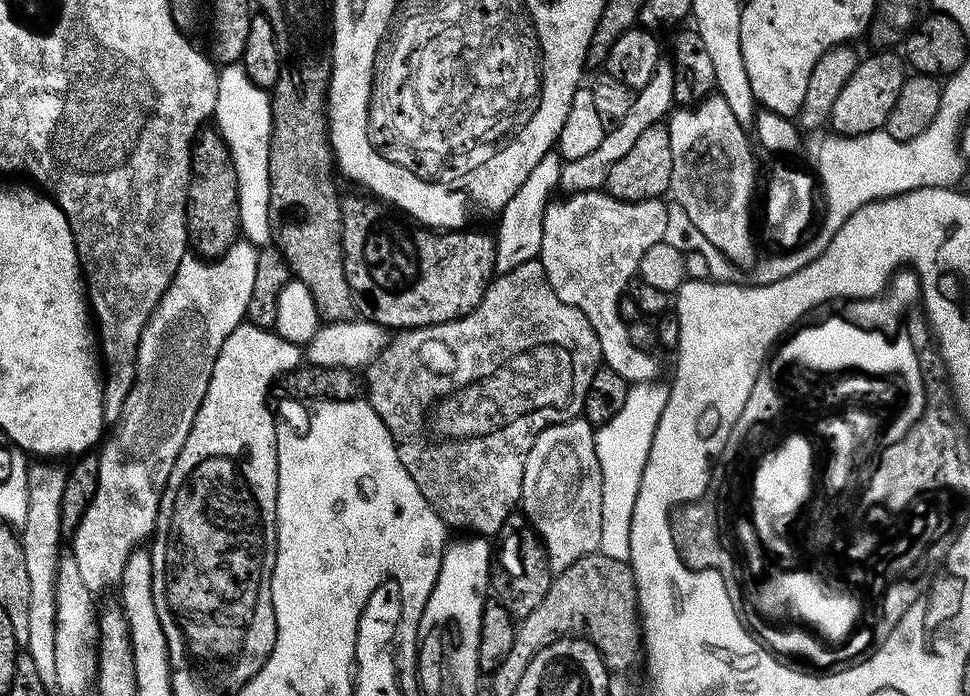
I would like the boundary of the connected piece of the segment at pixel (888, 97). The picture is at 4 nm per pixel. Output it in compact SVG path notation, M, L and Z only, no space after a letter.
M876 50L873 56L865 55L860 65L850 74L850 82L842 86L842 91L834 101L830 117L833 133L842 136L861 136L867 132L879 132L887 125L890 110L898 102L898 94L906 79L906 64L892 50Z

